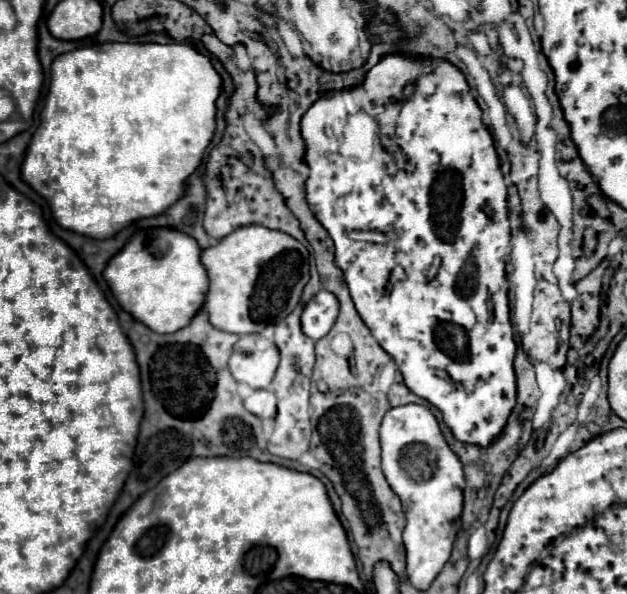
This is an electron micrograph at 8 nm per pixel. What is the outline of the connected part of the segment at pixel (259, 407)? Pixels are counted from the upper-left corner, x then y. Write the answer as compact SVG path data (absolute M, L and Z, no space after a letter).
M255 390L249 398L245 398L245 408L263 420L275 416L275 404L275 394L271 390Z

